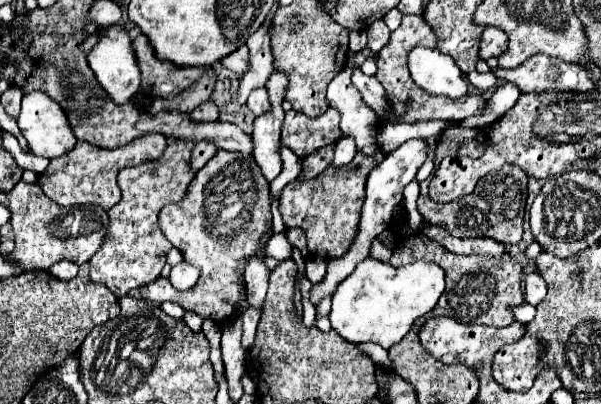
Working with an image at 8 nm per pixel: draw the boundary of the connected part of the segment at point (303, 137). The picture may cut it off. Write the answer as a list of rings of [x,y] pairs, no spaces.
[[[332,107],[318,119],[302,117],[302,113],[288,111],[282,127],[282,143],[288,145],[298,157],[306,157],[314,149],[336,143],[342,137],[338,121],[340,115]]]

